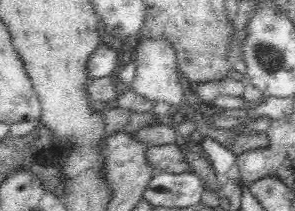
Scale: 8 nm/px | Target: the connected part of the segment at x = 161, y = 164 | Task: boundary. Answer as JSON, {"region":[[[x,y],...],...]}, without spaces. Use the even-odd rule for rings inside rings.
{"region":[[[179,141],[164,146],[148,146],[146,150],[146,163],[155,172],[182,173],[191,172],[190,165],[186,163]]]}

